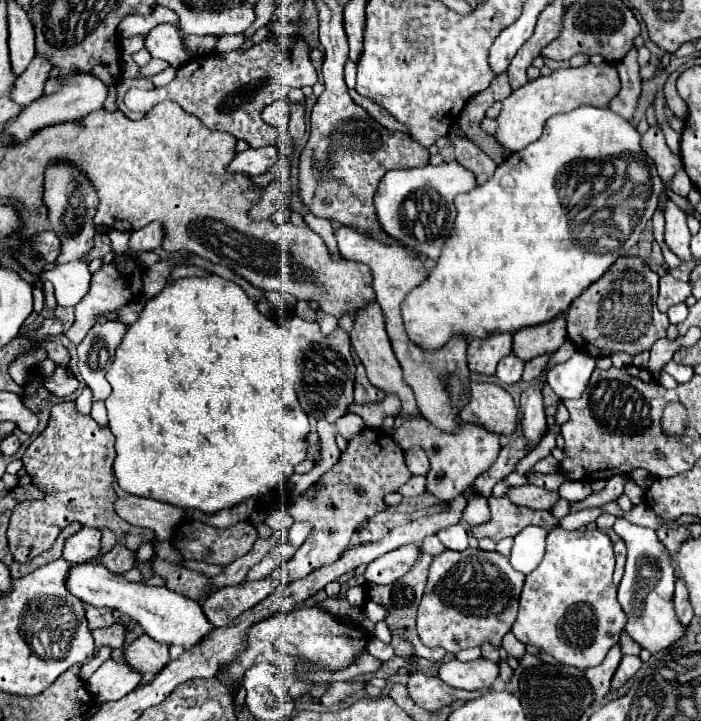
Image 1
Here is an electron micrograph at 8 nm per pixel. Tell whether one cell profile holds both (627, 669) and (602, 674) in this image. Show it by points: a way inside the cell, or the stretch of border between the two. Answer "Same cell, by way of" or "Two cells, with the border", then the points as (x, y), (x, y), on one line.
Two cells, with the border (611, 689), (612, 678), (614, 677), (614, 674), (616, 673), (616, 670), (618, 669), (620, 662), (622, 661), (623, 655)

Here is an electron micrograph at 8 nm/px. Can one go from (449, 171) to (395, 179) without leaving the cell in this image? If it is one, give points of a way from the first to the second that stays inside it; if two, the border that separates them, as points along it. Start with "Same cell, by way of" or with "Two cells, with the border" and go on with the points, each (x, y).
Same cell, by way of (422, 174)

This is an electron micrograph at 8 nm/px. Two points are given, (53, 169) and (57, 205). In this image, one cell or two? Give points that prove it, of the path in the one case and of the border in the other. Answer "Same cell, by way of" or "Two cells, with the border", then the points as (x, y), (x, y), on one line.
Same cell, by way of (58, 187)

